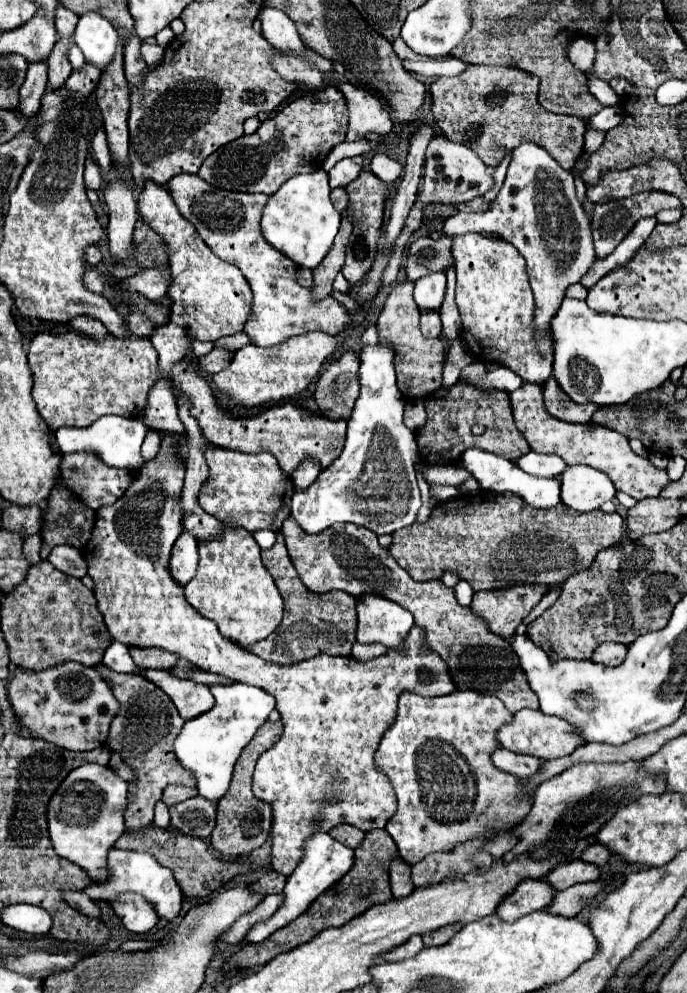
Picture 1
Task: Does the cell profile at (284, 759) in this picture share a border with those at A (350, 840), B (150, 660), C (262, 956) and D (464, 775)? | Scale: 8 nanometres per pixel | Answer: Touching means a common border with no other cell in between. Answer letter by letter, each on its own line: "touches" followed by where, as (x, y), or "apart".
A: touches (347, 824)
B: touches (157, 648)
C: touches (375, 828)
D: touches (383, 735)

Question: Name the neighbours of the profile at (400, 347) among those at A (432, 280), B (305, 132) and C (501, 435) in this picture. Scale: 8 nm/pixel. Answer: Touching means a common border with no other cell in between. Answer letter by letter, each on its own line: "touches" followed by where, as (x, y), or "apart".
A: touches (414, 300)
B: apart
C: touches (434, 393)

